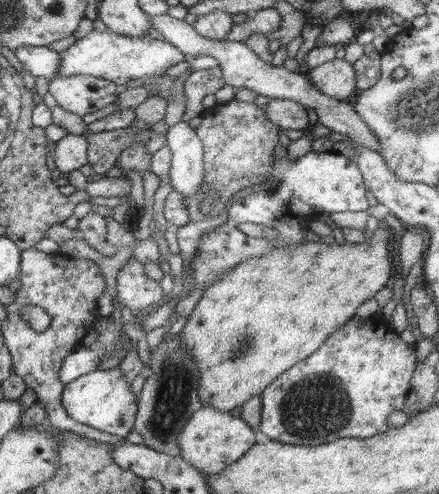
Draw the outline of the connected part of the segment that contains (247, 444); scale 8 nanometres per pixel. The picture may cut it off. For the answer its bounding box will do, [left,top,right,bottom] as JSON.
[176,406,256,474]

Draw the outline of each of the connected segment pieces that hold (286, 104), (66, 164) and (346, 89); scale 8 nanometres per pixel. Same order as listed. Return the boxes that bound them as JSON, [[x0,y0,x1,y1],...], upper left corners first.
[[264,99,311,130],[54,135,88,173],[305,59,358,101]]

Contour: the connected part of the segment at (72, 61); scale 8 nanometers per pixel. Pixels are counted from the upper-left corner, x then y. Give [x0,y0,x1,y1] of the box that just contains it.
[57,29,184,104]

